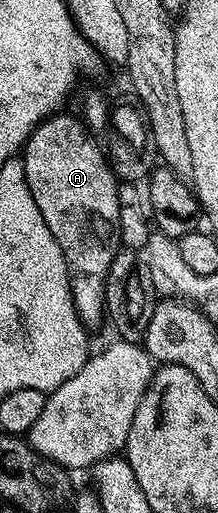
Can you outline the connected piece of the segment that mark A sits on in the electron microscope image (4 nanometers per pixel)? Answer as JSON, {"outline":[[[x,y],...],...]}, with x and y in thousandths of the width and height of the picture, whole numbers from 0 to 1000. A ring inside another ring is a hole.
{"outline":[[[261,220],[197,232],[147,255],[147,265],[110,281],[101,308],[119,361],[156,384],[156,400],[193,415],[211,439],[229,439],[229,454],[248,454],[248,470],[284,485],[294,526],[321,556],[321,571],[339,587],[339,602],[390,637],[436,641],[459,622],[482,620],[477,550],[495,538],[505,517],[532,491],[555,487],[550,456],[541,454],[541,384],[532,366],[541,351],[495,324],[482,296],[459,294],[450,281],[422,273],[427,257],[381,238],[326,232],[298,220]]]}

